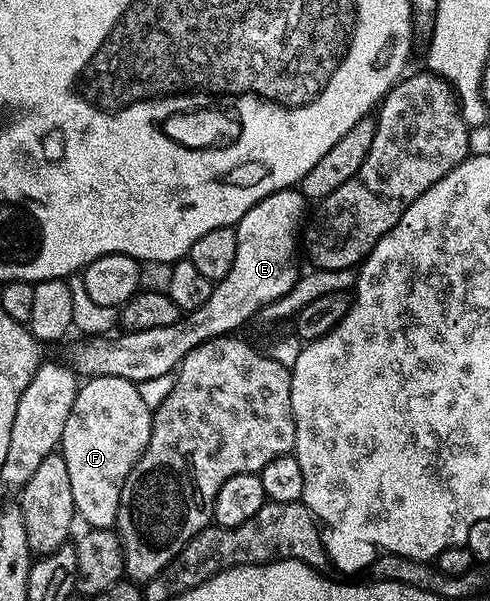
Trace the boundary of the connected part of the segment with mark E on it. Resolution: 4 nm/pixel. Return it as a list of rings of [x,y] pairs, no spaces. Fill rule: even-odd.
[[[298,188],[282,189],[265,199],[261,199],[240,219],[239,224],[234,226],[237,235],[237,259],[233,259],[233,267],[229,275],[225,275],[223,281],[214,282],[213,295],[197,311],[186,314],[185,319],[173,323],[169,327],[153,327],[153,331],[137,331],[136,333],[124,332],[115,342],[111,339],[95,339],[85,343],[75,353],[74,368],[84,378],[97,376],[120,376],[136,383],[145,379],[157,379],[157,375],[166,373],[174,374],[179,364],[201,343],[205,343],[214,337],[226,337],[239,331],[239,328],[247,320],[258,318],[259,313],[266,305],[281,299],[293,287],[293,283],[301,275],[301,269],[295,266],[295,248],[301,245],[301,230],[304,228],[303,212],[309,208],[309,202]],[[91,353],[99,353],[99,369],[91,369]]]

